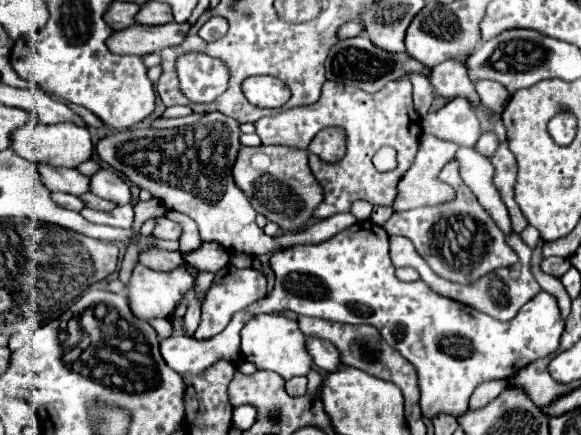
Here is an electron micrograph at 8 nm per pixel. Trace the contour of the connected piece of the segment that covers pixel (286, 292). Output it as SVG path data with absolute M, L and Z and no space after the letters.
M356 222L354 226L346 228L344 232L338 232L336 236L328 238L320 244L306 244L306 246L292 246L286 250L278 250L270 258L270 268L274 270L276 282L268 296L258 300L256 304L250 304L248 308L236 312L230 320L230 324L216 334L210 340L196 340L186 336L168 336L160 340L160 352L166 364L176 370L178 374L184 372L200 372L212 366L212 362L220 358L228 358L232 362L240 356L240 330L242 326L254 318L256 314L268 314L268 312L284 312L292 310L296 314L324 318L332 322L342 324L370 324L382 332L382 338L396 348L404 358L408 358L416 370L418 370L418 382L420 382L420 408L426 418L434 418L438 414L452 414L460 416L468 412L468 400L474 392L474 388L482 382L496 380L496 378L514 378L518 370L528 366L528 362L534 362L536 358L544 358L558 350L560 334L564 332L564 320L560 316L556 298L548 292L536 294L530 302L526 302L520 308L520 314L508 322L494 320L466 304L448 300L444 296L436 296L422 280L416 282L400 282L394 276L394 266L388 254L388 234L382 226L376 226L374 222Z

